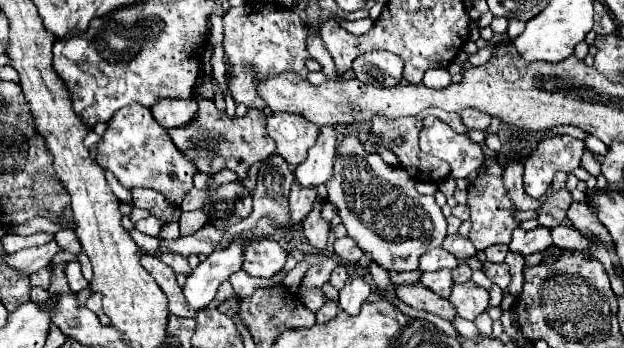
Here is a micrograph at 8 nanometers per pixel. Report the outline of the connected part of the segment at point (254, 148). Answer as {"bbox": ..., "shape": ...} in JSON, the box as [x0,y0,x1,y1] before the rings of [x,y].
{"bbox":[169,100,275,178],"shape":[[[199,100],[197,120],[193,120],[189,128],[173,128],[169,136],[185,156],[191,156],[199,172],[213,176],[221,168],[229,166],[237,178],[245,178],[251,164],[261,162],[275,152],[275,144],[265,126],[267,118],[263,110],[249,110],[245,118],[229,118],[225,112],[219,112],[211,100]]]}

